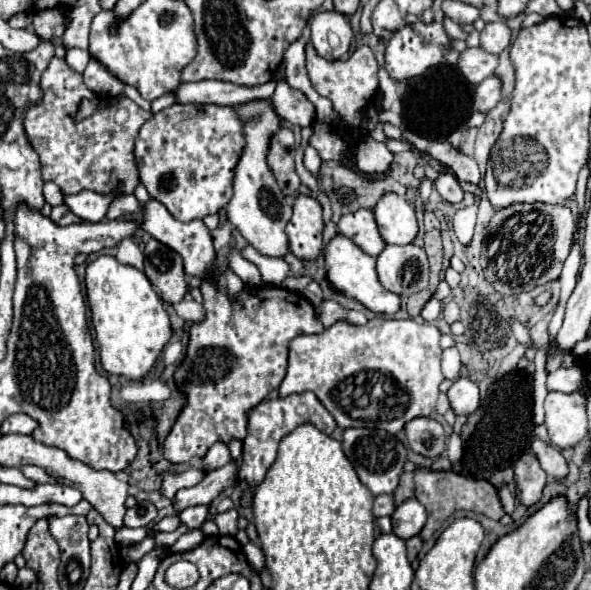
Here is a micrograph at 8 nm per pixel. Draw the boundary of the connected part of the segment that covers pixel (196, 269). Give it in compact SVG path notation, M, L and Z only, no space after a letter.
M149 200L143 204L143 212L141 212L141 220L139 220L139 226L149 232L155 240L159 240L161 244L169 246L171 250L179 252L181 258L183 258L183 264L185 264L185 272L191 274L191 276L203 276L207 268L215 266L215 248L213 248L213 238L211 238L211 232L207 230L207 226L197 220L197 222L181 222L177 218L171 216L171 212L157 200Z

